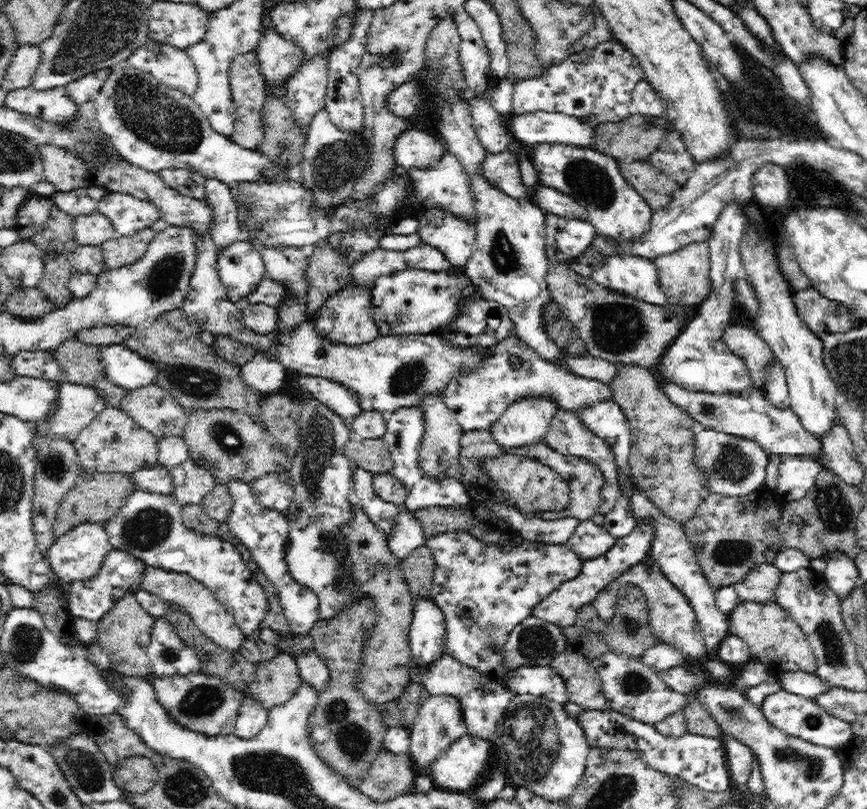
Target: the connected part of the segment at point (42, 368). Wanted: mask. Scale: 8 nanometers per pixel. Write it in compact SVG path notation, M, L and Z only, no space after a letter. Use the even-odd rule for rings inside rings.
M24 349L24 352L9 354L7 357L9 367L12 368L13 375L29 378L51 378L63 383L60 365L51 351L36 352L33 349Z

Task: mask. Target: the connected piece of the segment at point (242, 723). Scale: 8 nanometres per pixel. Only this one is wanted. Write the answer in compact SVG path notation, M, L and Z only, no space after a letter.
M244 691L237 721L235 722L234 734L244 739L256 736L268 720L269 710L262 701L254 699L248 691Z

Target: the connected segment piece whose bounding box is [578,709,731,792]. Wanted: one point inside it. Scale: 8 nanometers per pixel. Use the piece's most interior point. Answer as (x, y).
(699, 760)

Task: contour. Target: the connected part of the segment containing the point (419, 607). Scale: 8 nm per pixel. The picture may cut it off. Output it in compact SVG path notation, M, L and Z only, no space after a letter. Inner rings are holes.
M417 597L409 628L411 656L420 665L429 665L444 653L447 624L443 609L431 597Z

